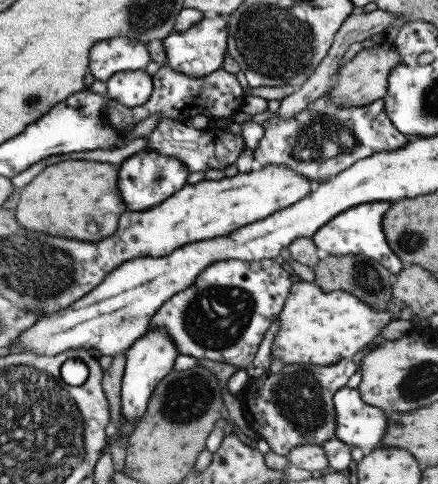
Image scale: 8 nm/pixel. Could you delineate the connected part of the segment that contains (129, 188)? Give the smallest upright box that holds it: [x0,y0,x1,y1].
[119,149,189,212]

